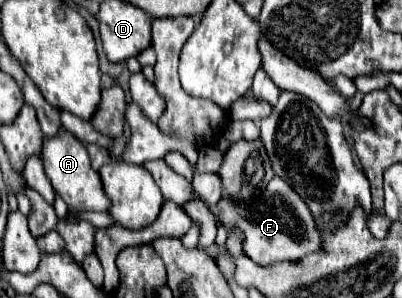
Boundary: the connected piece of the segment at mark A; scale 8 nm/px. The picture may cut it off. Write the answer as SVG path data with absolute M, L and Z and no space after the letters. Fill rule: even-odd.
M61 129L59 135L49 137L43 145L41 161L53 183L55 193L59 197L63 197L63 201L69 205L69 209L75 209L75 211L107 211L109 209L111 203L103 191L99 173L93 171L93 167L89 163L89 153L87 153L85 145L79 139L75 139L71 133L65 133Z

